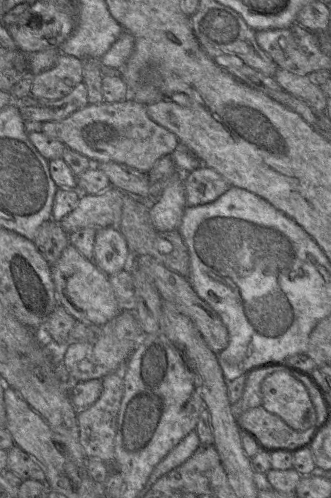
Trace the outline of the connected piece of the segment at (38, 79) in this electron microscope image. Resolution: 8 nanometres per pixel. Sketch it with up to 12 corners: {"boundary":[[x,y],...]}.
{"boundary":[[60,53],[31,75],[30,95],[58,100],[82,81],[82,61]]}

